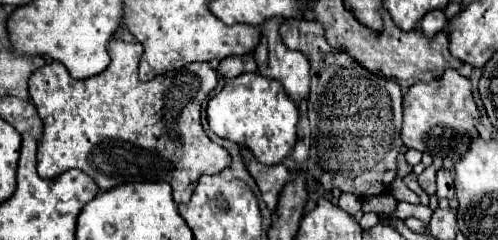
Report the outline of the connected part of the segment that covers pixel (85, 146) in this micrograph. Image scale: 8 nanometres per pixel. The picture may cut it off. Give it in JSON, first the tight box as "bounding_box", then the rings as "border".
{"bounding_box":[29,38,231,204],"border":[[[113,38],[111,40],[111,52],[109,54],[111,54],[111,64],[107,66],[107,70],[101,72],[101,74],[97,74],[97,76],[91,76],[87,80],[75,80],[75,78],[71,78],[69,72],[67,72],[67,68],[61,62],[57,62],[57,60],[49,60],[41,70],[37,70],[31,76],[31,80],[29,80],[29,94],[31,94],[31,100],[33,100],[33,104],[35,104],[41,120],[45,124],[43,140],[41,140],[39,154],[37,154],[37,160],[39,160],[37,162],[37,170],[39,170],[39,176],[41,178],[55,178],[55,176],[59,176],[59,174],[63,174],[63,172],[67,172],[71,168],[81,168],[81,170],[85,170],[97,182],[97,186],[101,190],[111,190],[111,188],[121,186],[121,184],[127,184],[127,182],[167,182],[173,188],[173,200],[175,200],[175,204],[189,202],[189,198],[191,198],[191,194],[195,190],[195,184],[197,184],[197,180],[199,180],[201,174],[219,174],[223,168],[227,168],[231,164],[229,152],[223,146],[211,142],[207,138],[203,126],[201,126],[201,100],[205,100],[209,96],[209,92],[217,86],[217,72],[207,62],[191,62],[191,64],[185,64],[183,68],[175,70],[169,76],[155,78],[155,80],[149,80],[149,82],[141,82],[137,78],[137,66],[139,66],[139,58],[141,58],[141,44],[139,42],[129,44],[129,42],[123,42],[123,40],[115,40]]]}

